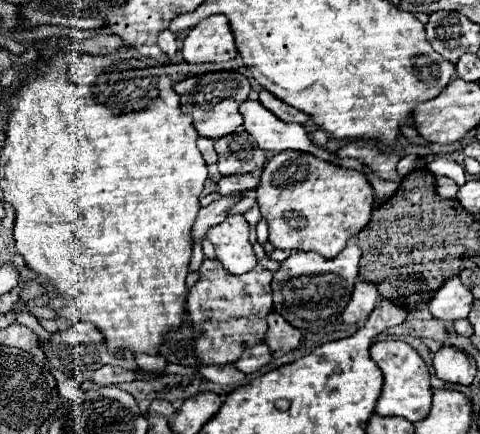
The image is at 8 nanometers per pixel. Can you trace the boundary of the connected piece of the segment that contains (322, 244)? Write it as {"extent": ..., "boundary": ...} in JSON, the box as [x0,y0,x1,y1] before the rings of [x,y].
{"extent":[256,150,374,258],"boundary":[[[284,150],[264,166],[256,192],[262,218],[268,222],[268,240],[276,248],[304,252],[312,250],[324,258],[334,258],[340,250],[344,250],[348,238],[368,224],[374,202],[374,190],[362,172],[346,170],[342,166],[324,162],[320,158],[312,158],[312,154],[300,154],[296,150]]]}

